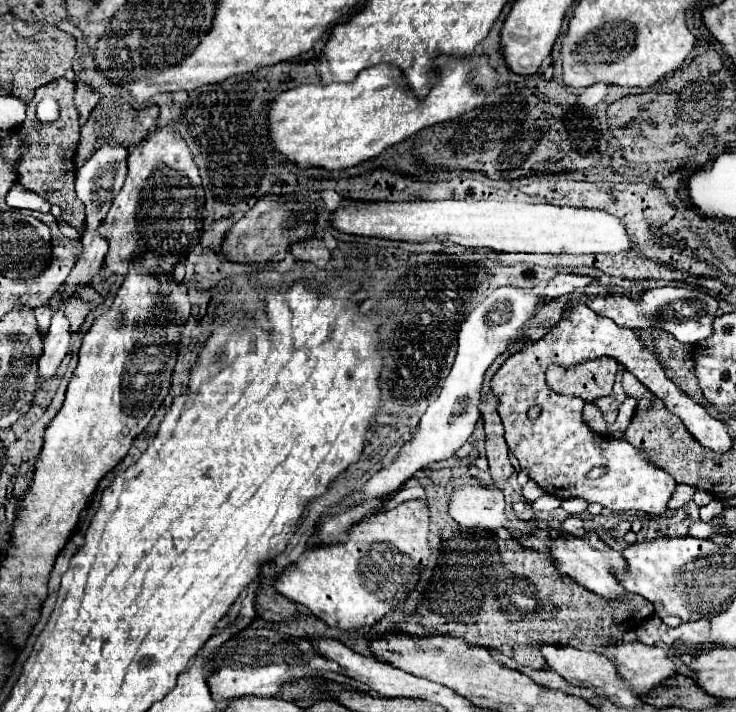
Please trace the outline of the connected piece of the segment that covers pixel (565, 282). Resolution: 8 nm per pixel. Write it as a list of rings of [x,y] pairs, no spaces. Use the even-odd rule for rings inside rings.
[[[556,274],[550,284],[544,288],[544,298],[546,300],[552,300],[552,298],[558,298],[562,294],[570,294],[574,290],[580,290],[588,284],[594,284],[596,280],[592,276],[582,276],[582,274]]]

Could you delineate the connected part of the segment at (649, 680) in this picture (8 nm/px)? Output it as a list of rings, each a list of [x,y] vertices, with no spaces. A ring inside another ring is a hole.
[[[640,642],[610,646],[606,656],[614,662],[616,670],[630,686],[642,696],[644,692],[652,692],[660,680],[668,680],[668,676],[676,676],[676,666],[672,658],[660,646],[646,646]]]

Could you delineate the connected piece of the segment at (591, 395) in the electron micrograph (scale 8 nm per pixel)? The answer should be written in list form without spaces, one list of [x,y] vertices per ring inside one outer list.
[[[596,358],[582,362],[574,368],[550,368],[546,382],[558,394],[580,396],[586,402],[594,402],[600,396],[608,396],[614,386],[616,360]]]

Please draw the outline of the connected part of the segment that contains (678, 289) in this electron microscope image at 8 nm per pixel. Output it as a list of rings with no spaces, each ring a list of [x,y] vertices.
[[[682,286],[652,288],[642,294],[640,302],[632,302],[626,296],[608,294],[608,296],[590,296],[586,298],[586,304],[596,314],[612,318],[622,328],[662,328],[684,344],[698,344],[700,340],[712,336],[712,324],[716,318],[714,312],[718,310],[716,298],[704,294],[702,290],[692,290]]]

